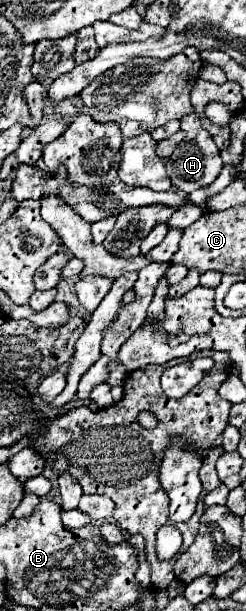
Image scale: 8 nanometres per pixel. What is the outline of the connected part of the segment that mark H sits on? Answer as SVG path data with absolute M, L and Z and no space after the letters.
M194 112L184 116L180 122L182 122L180 128L186 132L186 140L172 154L172 170L168 170L168 176L170 176L172 186L176 190L182 190L182 192L190 194L192 190L208 186L218 178L218 174L222 170L222 158L220 158L218 146L212 142L212 136L208 134L208 130L202 128L202 124L200 124L200 120L196 118Z

